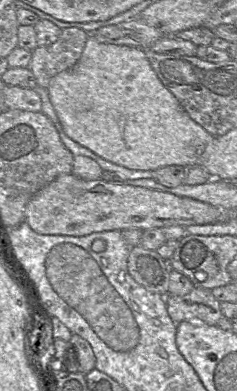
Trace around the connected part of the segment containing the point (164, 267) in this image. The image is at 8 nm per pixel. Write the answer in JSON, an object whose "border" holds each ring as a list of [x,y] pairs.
{"border":[[[141,246],[131,247],[127,262],[128,272],[149,292],[166,296],[169,274],[172,271],[168,261],[156,250],[147,250]]]}

